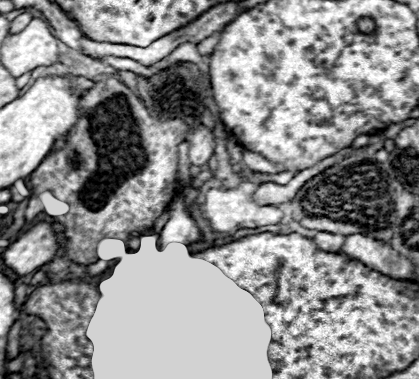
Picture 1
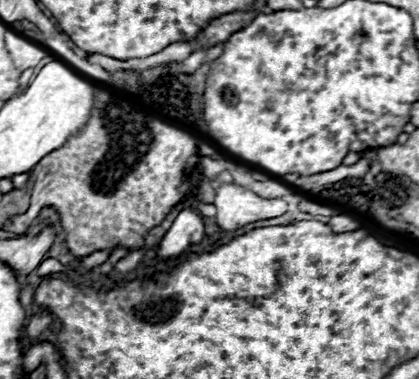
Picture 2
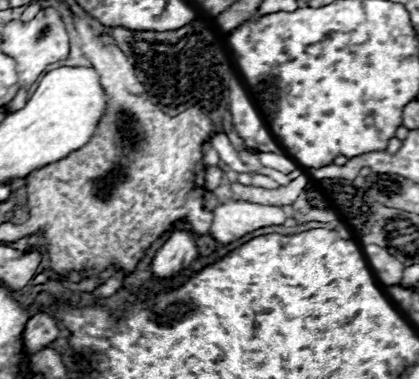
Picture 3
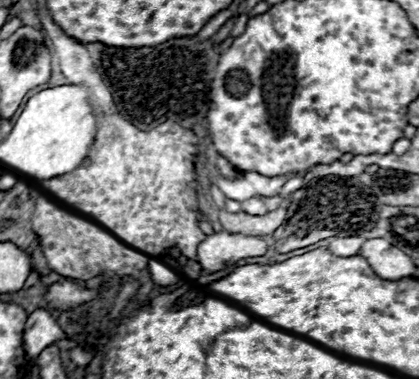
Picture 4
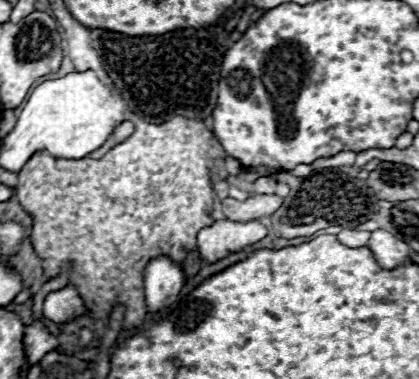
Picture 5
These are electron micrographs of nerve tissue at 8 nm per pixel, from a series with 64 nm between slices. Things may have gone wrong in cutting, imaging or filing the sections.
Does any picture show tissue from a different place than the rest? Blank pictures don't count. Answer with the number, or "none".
none

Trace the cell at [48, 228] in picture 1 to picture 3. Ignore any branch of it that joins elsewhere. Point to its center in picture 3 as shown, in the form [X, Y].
[14, 270]

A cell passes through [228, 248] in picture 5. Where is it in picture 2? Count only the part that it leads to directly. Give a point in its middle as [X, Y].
[234, 206]

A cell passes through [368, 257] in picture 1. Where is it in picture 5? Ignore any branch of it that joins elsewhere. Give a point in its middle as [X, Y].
[389, 252]

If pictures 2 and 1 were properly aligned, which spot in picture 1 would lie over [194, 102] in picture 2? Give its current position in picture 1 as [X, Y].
[200, 85]

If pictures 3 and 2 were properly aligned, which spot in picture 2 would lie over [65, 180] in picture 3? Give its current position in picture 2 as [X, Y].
[67, 170]

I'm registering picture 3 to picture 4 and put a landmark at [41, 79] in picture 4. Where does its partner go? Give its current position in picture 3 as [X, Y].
[59, 58]

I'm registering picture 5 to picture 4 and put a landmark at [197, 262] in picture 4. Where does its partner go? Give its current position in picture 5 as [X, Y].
[200, 247]

